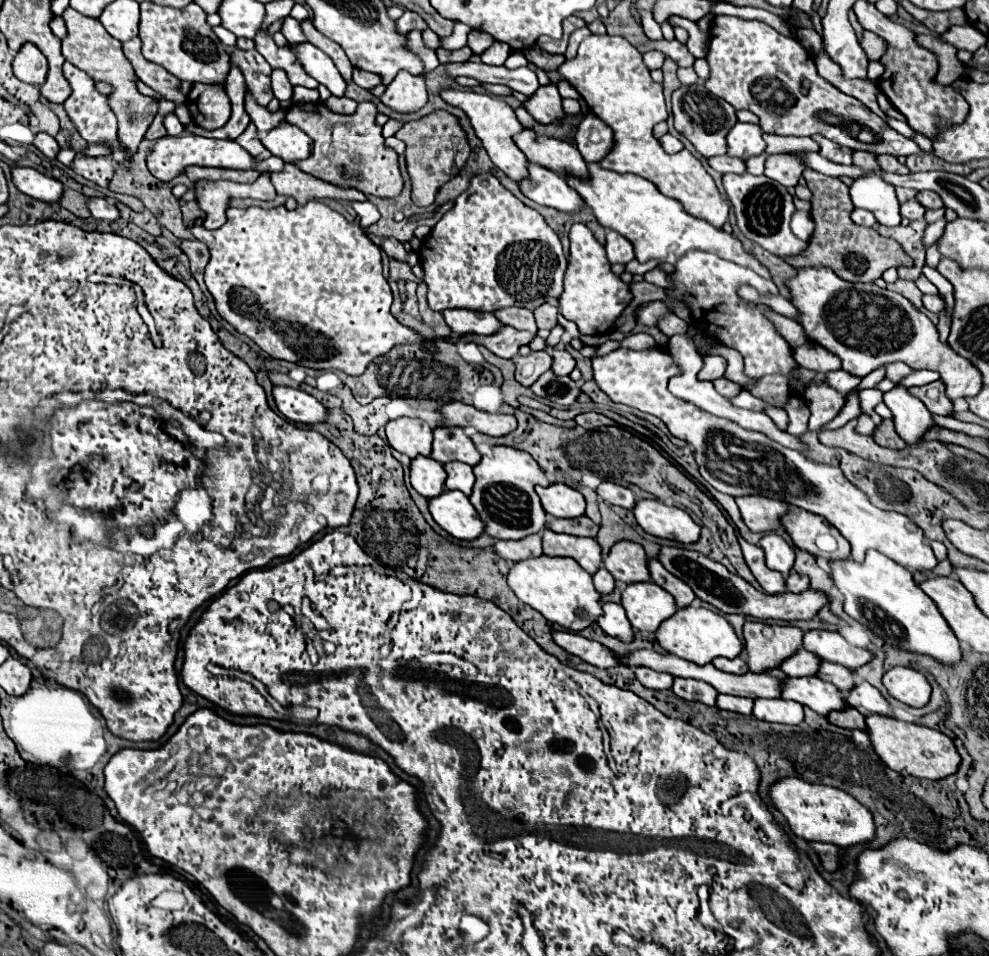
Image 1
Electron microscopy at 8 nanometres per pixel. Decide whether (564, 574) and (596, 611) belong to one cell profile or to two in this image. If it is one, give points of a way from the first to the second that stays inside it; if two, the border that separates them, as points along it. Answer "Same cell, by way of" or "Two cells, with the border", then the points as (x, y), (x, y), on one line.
Same cell, by way of (573, 590), (589, 603)

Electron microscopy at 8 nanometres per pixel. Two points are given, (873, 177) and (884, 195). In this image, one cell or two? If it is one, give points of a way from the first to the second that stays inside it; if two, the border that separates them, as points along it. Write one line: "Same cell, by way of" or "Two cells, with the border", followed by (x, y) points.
Same cell, by way of (875, 186)

